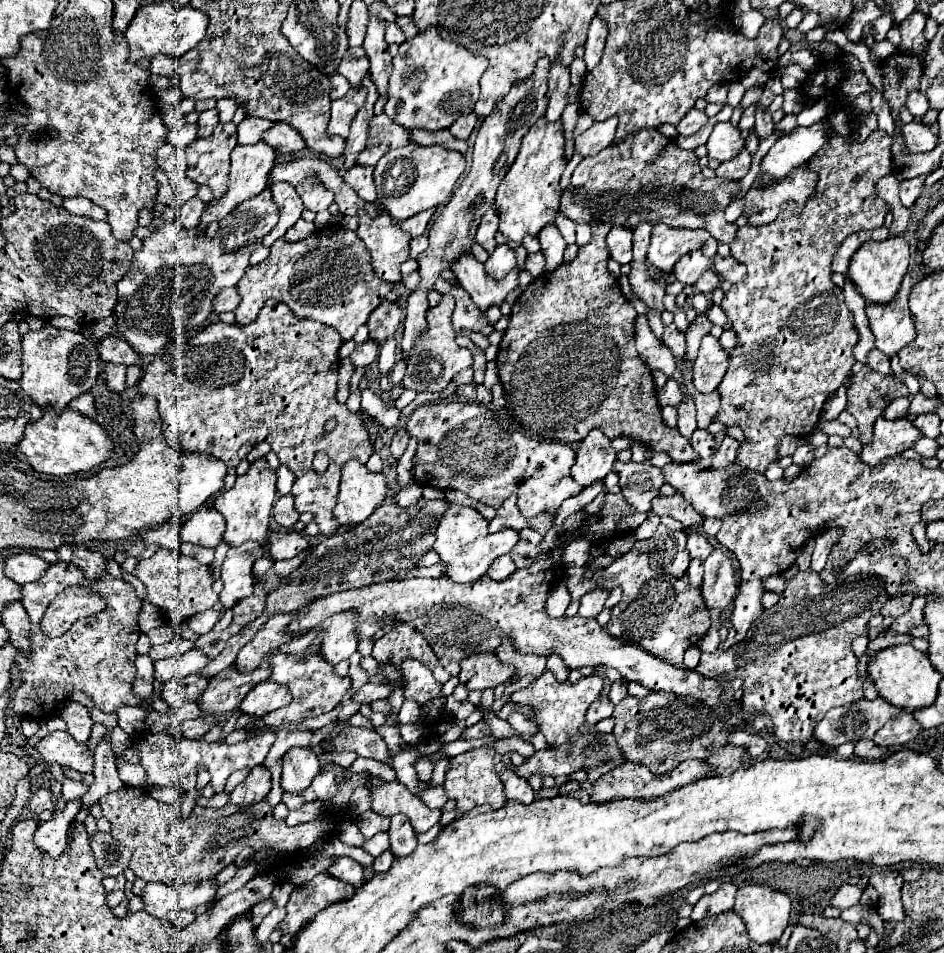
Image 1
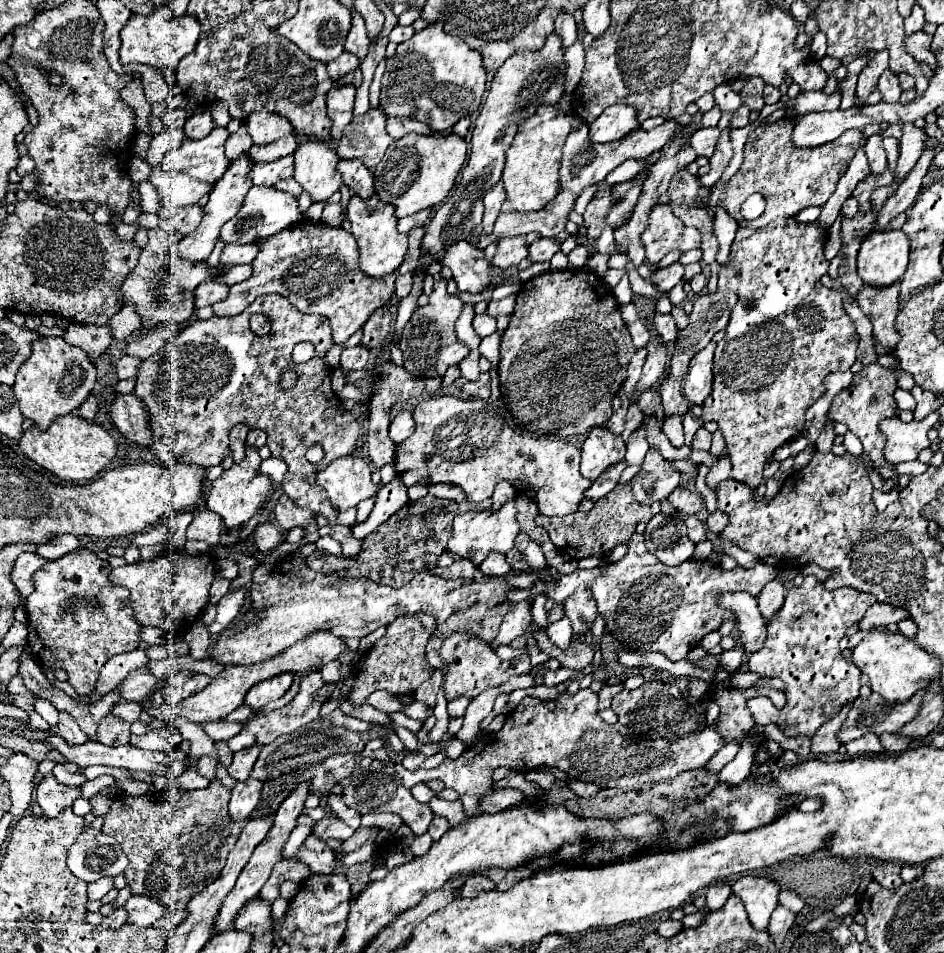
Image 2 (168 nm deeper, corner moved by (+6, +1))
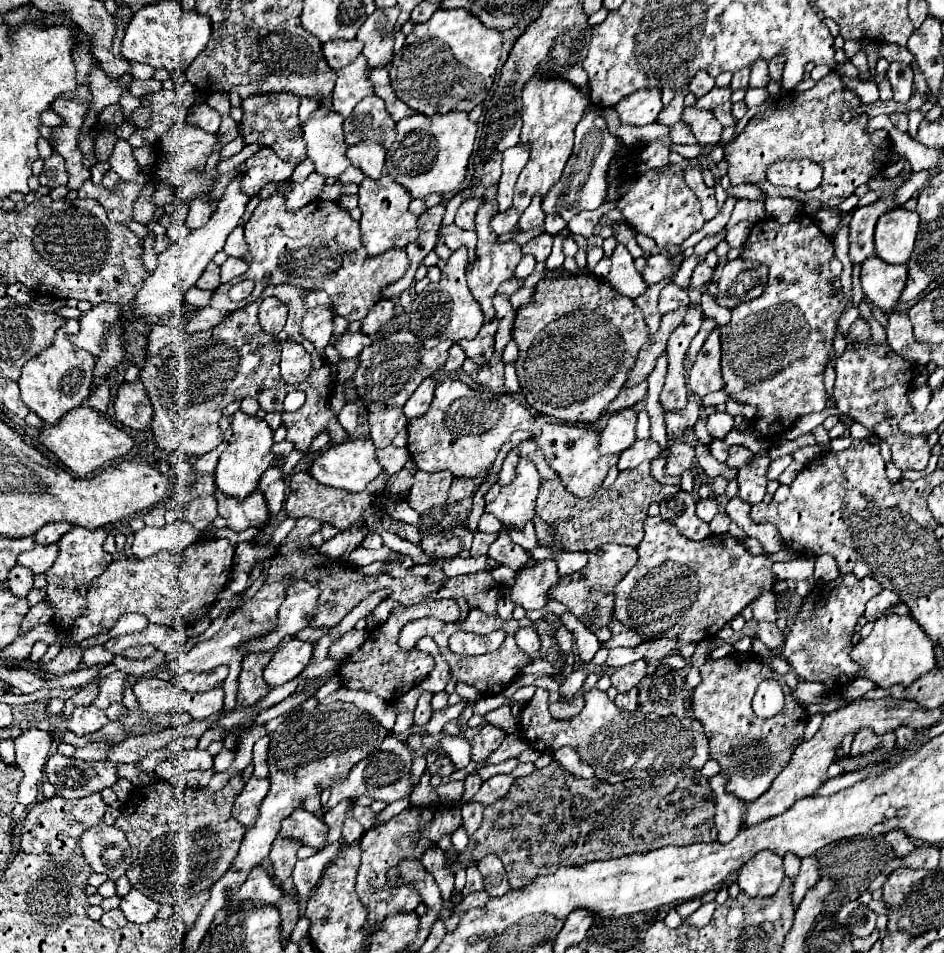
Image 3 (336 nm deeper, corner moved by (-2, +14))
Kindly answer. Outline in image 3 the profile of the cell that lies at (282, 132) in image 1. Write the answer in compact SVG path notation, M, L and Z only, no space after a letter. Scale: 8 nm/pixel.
M268 92L260 96L250 96L242 102L242 120L240 120L240 130L244 144L262 144L272 148L282 160L300 164L306 158L306 146L302 138L302 126L298 120L298 106L300 98L288 92Z

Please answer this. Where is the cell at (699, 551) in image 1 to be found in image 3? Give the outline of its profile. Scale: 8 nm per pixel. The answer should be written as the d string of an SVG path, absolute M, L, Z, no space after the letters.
M706 498L696 504L696 516L704 522L710 522L718 514L718 502L716 498Z

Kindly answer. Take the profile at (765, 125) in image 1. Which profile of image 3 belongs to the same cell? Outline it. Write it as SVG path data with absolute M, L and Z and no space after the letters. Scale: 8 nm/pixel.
M758 58L752 64L752 72L750 72L750 88L764 88L770 82L770 74L768 74L768 62L764 62L764 58Z

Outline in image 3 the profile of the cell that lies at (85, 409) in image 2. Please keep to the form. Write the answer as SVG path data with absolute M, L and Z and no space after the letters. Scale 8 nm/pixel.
M100 384L98 390L92 392L92 394L88 396L88 400L86 400L86 404L92 406L94 410L98 410L100 414L106 412L108 402L110 402L110 388L108 388L108 384Z

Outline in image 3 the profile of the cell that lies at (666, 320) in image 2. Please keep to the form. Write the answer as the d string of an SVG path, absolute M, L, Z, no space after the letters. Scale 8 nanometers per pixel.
M668 282L666 288L660 292L658 308L662 314L678 310L680 306L686 306L686 304L688 304L688 292L684 288L680 288L676 282Z

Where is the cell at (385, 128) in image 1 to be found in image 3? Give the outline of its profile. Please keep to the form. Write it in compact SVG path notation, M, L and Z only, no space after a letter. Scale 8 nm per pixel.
M372 94L358 102L352 114L344 120L344 138L348 146L354 146L362 140L374 140L390 148L396 138L394 126L396 122L388 114L384 102Z

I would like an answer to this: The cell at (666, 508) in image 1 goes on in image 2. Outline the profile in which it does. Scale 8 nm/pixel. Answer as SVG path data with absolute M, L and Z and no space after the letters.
M676 487L676 491L672 491L668 495L668 501L680 515L686 515L686 517L698 513L700 507L702 507L700 493L692 491L692 489L686 489L686 487Z

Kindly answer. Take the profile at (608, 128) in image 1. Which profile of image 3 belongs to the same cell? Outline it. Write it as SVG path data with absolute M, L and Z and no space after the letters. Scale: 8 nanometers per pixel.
M660 88L638 90L614 106L614 110L620 114L622 124L652 124L656 122L662 108Z

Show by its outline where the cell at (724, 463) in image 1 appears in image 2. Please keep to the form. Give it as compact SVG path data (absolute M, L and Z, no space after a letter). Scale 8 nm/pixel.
M722 455L714 467L710 467L708 471L708 477L706 477L706 483L710 489L714 489L720 481L724 479L730 479L730 459L726 455Z

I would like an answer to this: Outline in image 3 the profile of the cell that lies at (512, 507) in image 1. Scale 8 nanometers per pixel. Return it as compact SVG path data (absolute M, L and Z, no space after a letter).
M512 450L512 452L506 456L504 466L502 466L502 470L500 470L500 480L498 480L502 486L508 486L508 484L514 482L514 478L516 478L516 464L518 464L518 458L520 458L520 452L518 452L518 450Z

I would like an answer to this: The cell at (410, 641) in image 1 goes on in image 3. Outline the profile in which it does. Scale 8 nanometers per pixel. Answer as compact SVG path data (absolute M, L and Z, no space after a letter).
M426 598L424 602L416 604L416 606L398 606L390 612L388 620L384 624L378 624L370 636L366 638L366 642L362 644L362 648L358 652L354 652L352 656L348 656L344 662L340 662L338 666L338 674L344 682L344 686L352 688L352 690L366 690L366 692L374 692L384 700L396 700L400 696L404 696L406 692L410 692L416 684L420 684L432 670L434 670L434 658L426 652L418 652L418 650L410 650L404 652L398 646L398 634L402 630L402 626L414 618L424 618L424 616L432 616L432 618L440 618L440 620L458 620L460 618L460 608L454 600L432 600Z

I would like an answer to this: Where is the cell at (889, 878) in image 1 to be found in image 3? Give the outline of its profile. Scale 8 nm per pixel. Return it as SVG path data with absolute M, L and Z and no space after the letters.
M890 830L886 834L886 842L892 844L892 848L896 850L898 858L904 858L904 856L908 856L914 850L914 844L908 838L908 834L904 834L904 830Z

